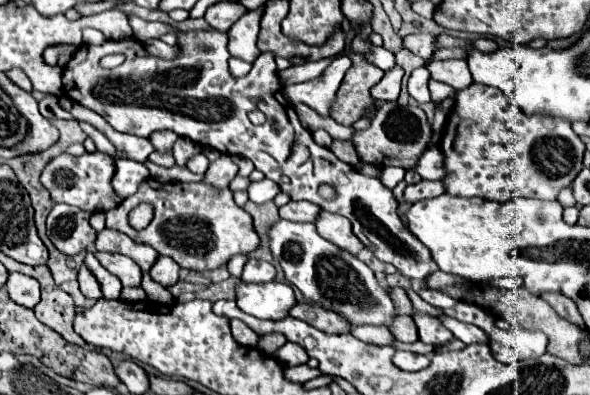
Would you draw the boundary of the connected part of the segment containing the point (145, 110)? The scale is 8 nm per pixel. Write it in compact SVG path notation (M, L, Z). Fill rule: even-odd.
M194 30L194 32L180 32L178 34L178 48L180 54L172 60L164 60L164 58L156 58L152 54L146 52L144 44L136 38L124 38L124 40L106 40L100 46L90 46L90 44L82 44L74 56L70 58L70 62L64 66L62 70L62 90L64 96L70 98L72 102L100 114L116 132L126 132L126 134L134 134L140 138L148 138L152 132L156 130L172 130L182 138L192 140L198 146L208 146L214 148L222 154L236 154L242 158L252 160L252 164L270 180L274 180L292 200L306 200L312 202L316 206L320 206L322 210L328 212L336 212L346 216L352 222L352 232L358 236L358 240L372 250L372 254L386 262L396 266L406 278L410 280L426 280L432 272L438 270L438 266L434 264L430 252L426 250L426 246L402 224L400 216L398 216L398 202L392 196L392 190L384 188L380 184L378 178L370 178L360 174L358 170L354 170L352 166L344 164L342 160L338 160L328 148L318 146L310 132L302 128L302 124L298 122L298 118L294 118L294 112L290 110L290 114L286 112L288 106L280 104L276 100L276 92L280 92L280 80L278 80L278 70L276 70L276 62L274 62L274 54L264 52L254 60L254 66L250 70L250 74L242 76L242 78L234 78L228 72L228 32L218 32L218 30ZM106 54L124 54L126 60L122 66L114 68L114 70L106 70L100 66L100 60ZM252 110L260 110L266 114L266 122L264 124L252 124L248 120L248 114ZM282 118L282 134L278 132L278 128L274 126L274 122L280 122ZM292 136L296 136L296 142L304 144L310 150L310 158L304 164L292 164L288 162L294 142ZM322 184L330 184L336 192L336 196L332 200L322 198L318 194L318 188Z

